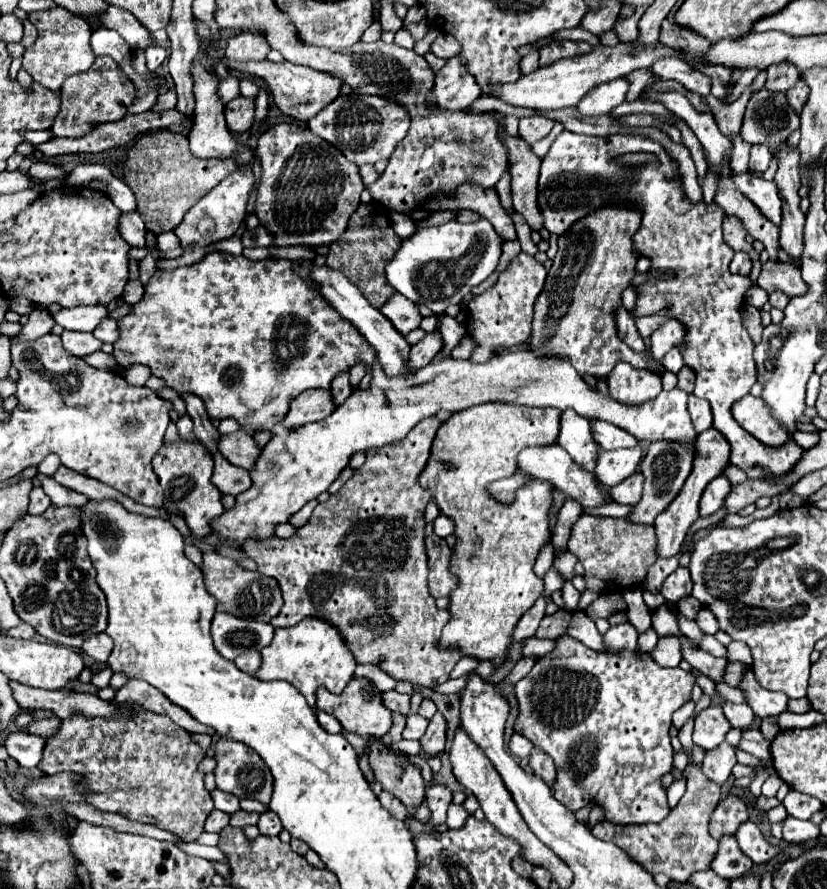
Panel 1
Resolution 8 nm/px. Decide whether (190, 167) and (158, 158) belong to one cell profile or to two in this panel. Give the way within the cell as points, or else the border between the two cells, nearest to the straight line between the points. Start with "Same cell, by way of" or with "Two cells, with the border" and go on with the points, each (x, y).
Same cell, by way of (174, 166)

